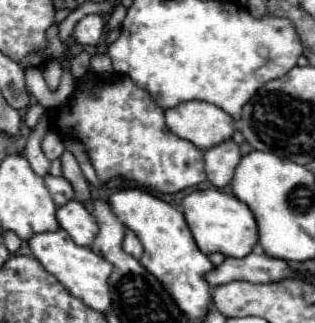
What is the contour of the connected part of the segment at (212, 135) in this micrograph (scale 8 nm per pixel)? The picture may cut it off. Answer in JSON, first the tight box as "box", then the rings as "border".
{"box":[166,101,236,151],"border":[[[186,101],[166,109],[166,125],[202,151],[232,139],[236,131],[236,119],[206,101]]]}

